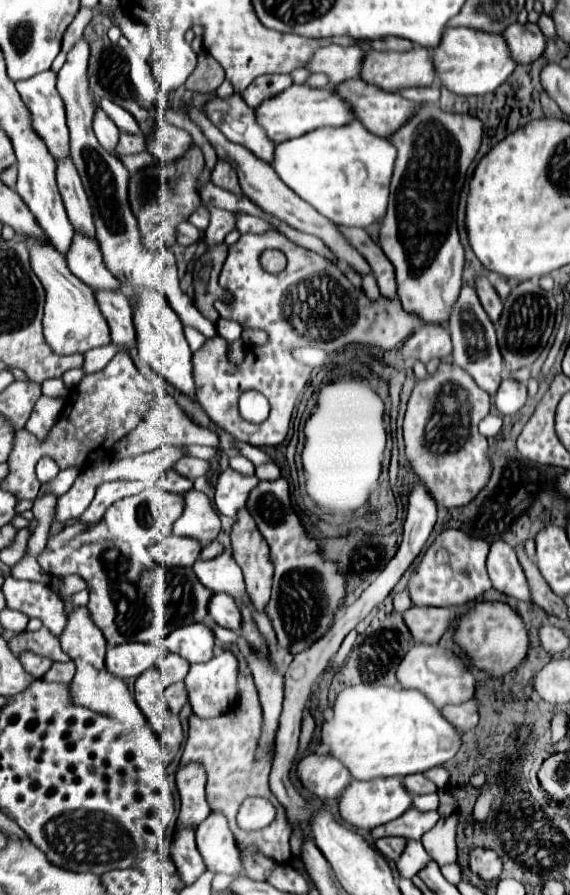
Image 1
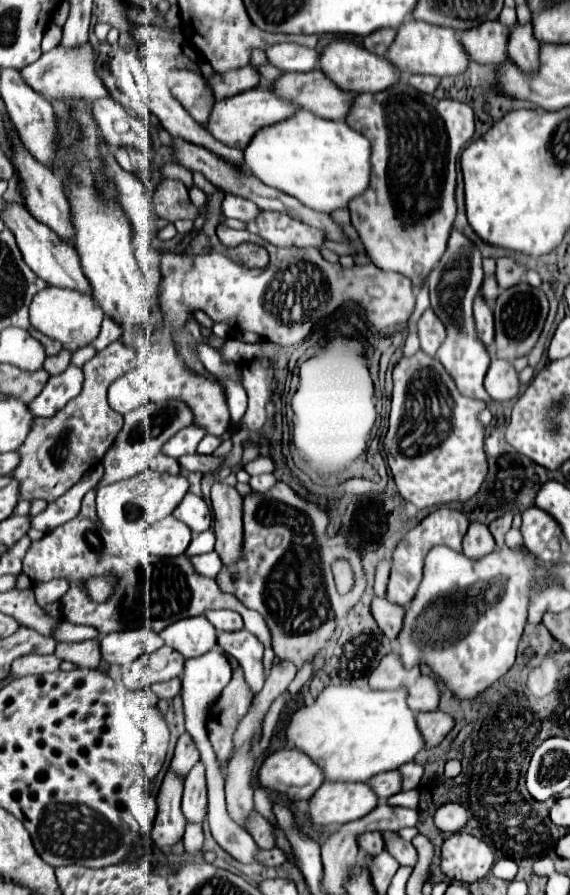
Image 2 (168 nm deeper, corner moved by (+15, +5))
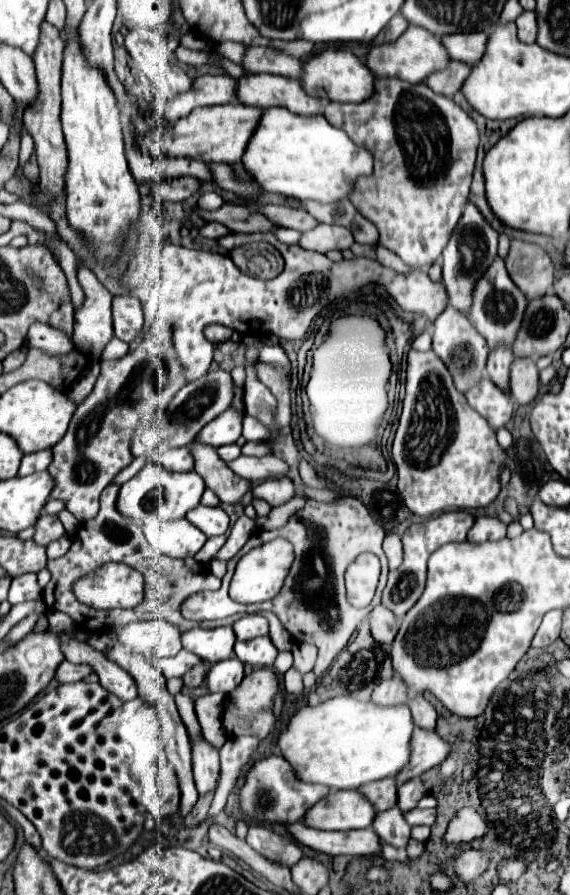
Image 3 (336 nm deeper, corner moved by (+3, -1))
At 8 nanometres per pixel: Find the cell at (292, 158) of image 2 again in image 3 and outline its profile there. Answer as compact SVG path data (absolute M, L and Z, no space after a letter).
M280 106L262 112L240 162L262 190L280 192L296 200L310 198L316 202L346 198L356 176L372 172L372 154L356 146L340 128L328 124L322 114L302 116Z

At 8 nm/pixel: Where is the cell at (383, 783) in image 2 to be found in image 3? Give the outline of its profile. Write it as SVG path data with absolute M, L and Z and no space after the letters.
M384 778L384 780L376 780L360 786L358 792L364 794L366 800L370 800L376 810L388 810L396 804L396 790L398 788L394 778Z

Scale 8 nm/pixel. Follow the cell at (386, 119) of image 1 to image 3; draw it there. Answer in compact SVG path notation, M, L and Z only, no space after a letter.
M244 74L242 78L238 78L236 96L240 104L260 108L282 106L296 114L320 112L320 100L308 96L304 88L300 88L300 80L288 80L284 76Z

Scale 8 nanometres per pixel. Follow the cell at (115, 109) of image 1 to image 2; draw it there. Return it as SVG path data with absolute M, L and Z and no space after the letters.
M112 98L94 100L92 116L98 122L100 134L110 144L110 148L153 145L148 130L140 124L140 120Z

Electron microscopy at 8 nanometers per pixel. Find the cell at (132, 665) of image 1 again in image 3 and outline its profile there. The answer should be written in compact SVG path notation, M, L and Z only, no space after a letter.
M146 620L146 622L132 622L126 624L120 632L120 642L132 652L140 652L144 656L164 658L176 656L182 650L182 632L174 624L166 620Z

